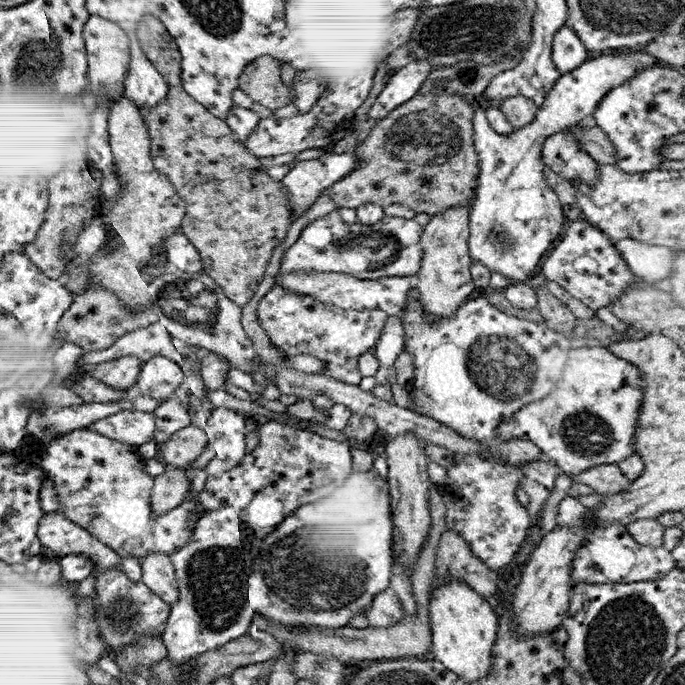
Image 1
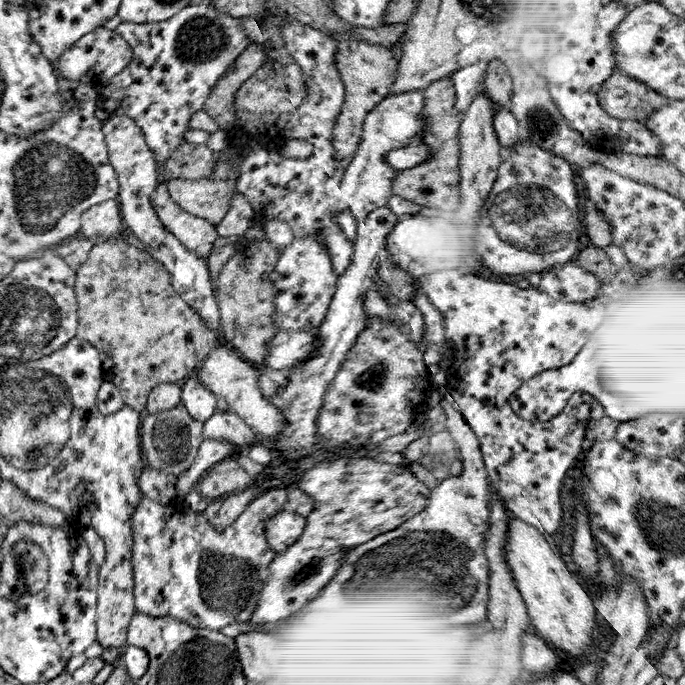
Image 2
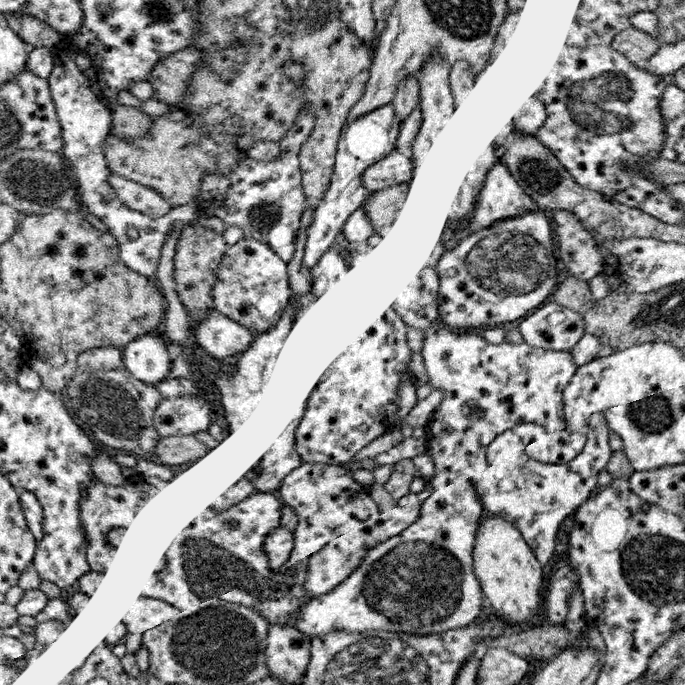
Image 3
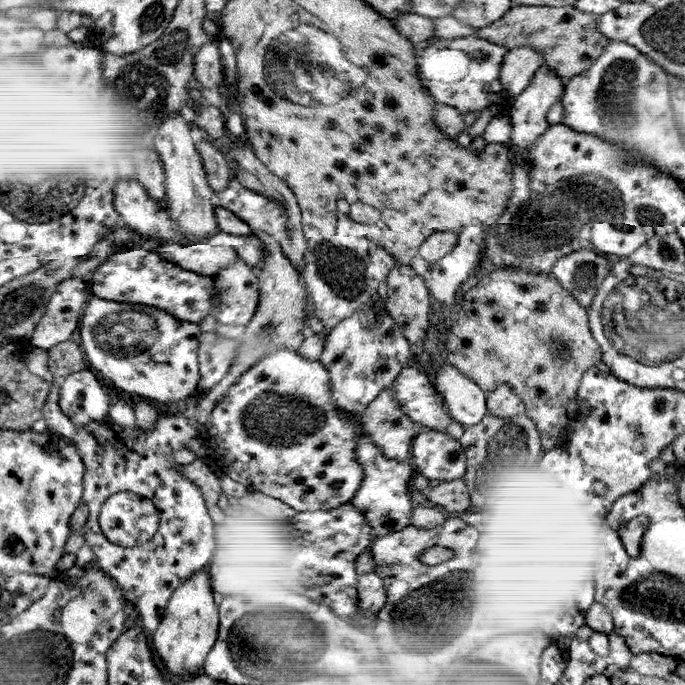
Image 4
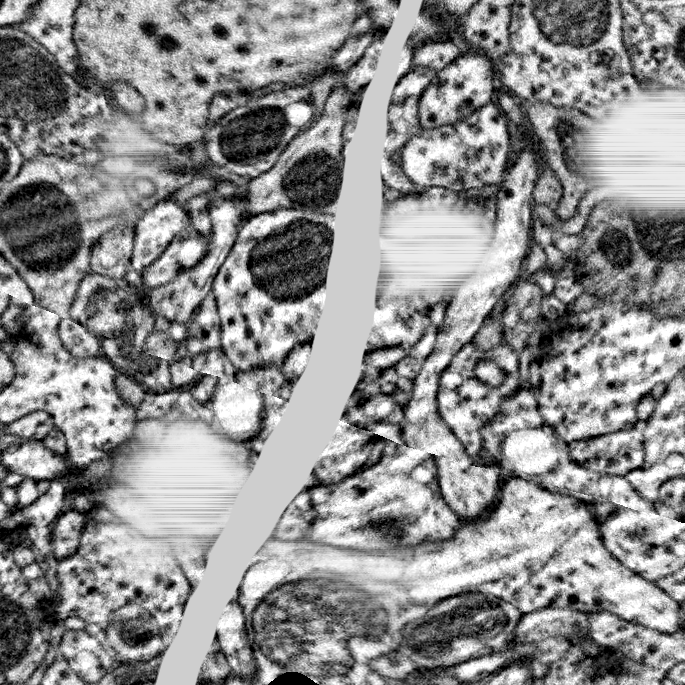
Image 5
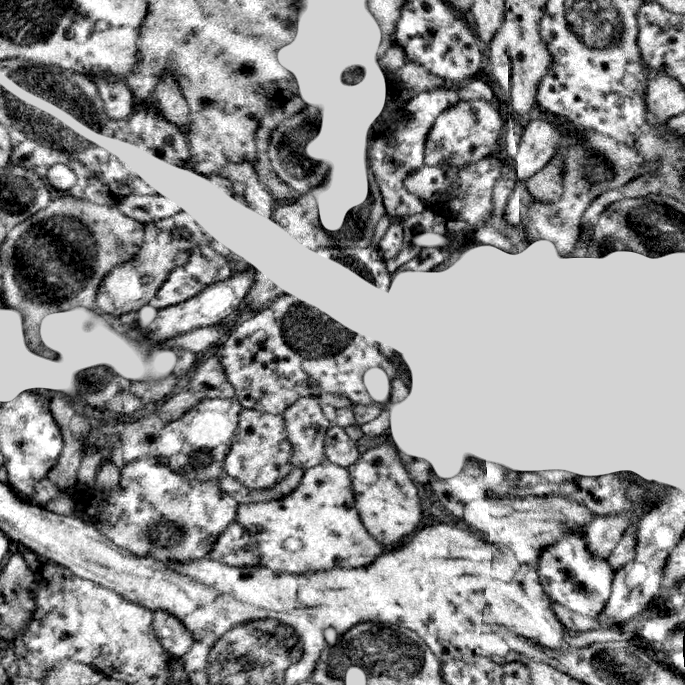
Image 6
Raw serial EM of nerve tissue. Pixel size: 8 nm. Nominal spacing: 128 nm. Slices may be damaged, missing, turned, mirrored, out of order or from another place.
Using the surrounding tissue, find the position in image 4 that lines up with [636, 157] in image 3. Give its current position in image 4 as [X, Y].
[14, 242]

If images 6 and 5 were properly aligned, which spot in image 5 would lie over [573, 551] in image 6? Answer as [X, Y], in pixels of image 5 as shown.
[642, 520]

